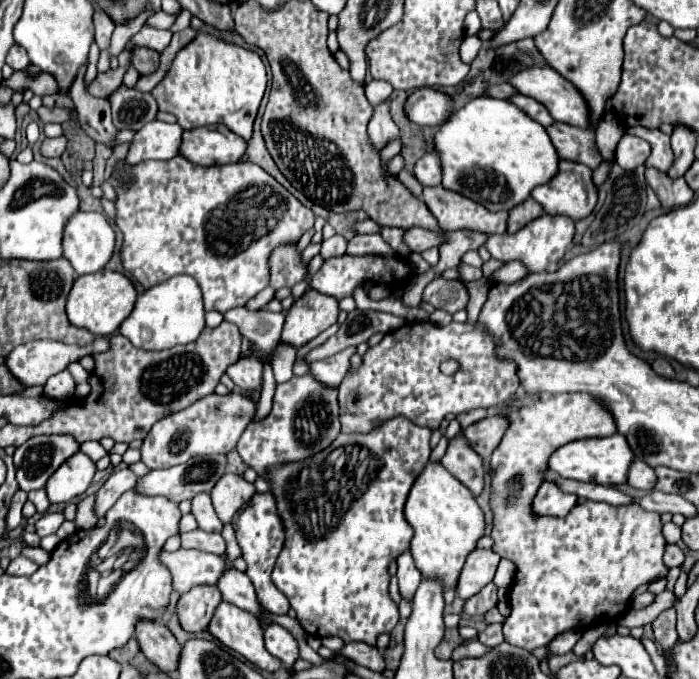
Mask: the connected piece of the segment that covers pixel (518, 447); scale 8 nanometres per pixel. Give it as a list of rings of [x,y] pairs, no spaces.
[[[556,394],[554,398],[540,398],[532,406],[518,410],[512,416],[512,422],[490,456],[490,464],[494,468],[492,474],[492,512],[494,512],[494,550],[516,564],[516,576],[510,588],[510,608],[512,614],[504,620],[504,640],[534,650],[538,646],[548,646],[558,634],[566,630],[584,630],[598,624],[608,624],[620,620],[630,608],[630,596],[638,586],[650,584],[668,574],[668,566],[664,564],[664,548],[666,540],[662,536],[660,516],[648,510],[642,510],[636,502],[630,506],[612,506],[606,502],[580,502],[576,504],[568,516],[552,518],[552,516],[536,516],[530,514],[532,498],[538,492],[542,480],[540,470],[546,470],[546,462],[554,450],[560,446],[592,436],[612,436],[616,432],[614,418],[610,418],[610,410],[602,406],[590,394]]]

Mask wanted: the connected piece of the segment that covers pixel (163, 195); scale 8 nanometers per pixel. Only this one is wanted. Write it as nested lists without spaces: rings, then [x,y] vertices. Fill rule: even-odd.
[[[182,156],[166,162],[142,162],[128,166],[120,162],[112,176],[112,186],[118,192],[116,200],[116,226],[122,232],[122,266],[144,286],[152,288],[176,274],[188,274],[196,278],[204,296],[204,310],[228,312],[236,306],[244,306],[270,282],[268,258],[274,248],[296,244],[300,236],[314,226],[314,214],[302,202],[298,202],[282,184],[278,184],[268,172],[252,162],[236,162],[224,166],[196,166]],[[116,172],[128,172],[136,182],[128,188],[120,188]]]

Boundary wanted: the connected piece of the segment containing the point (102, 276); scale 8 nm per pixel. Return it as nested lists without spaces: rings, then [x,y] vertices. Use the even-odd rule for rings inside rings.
[[[100,270],[88,276],[78,276],[74,280],[74,286],[66,302],[66,314],[74,326],[86,328],[94,336],[110,336],[120,328],[124,318],[132,312],[134,302],[136,302],[136,290],[124,274],[114,270]]]

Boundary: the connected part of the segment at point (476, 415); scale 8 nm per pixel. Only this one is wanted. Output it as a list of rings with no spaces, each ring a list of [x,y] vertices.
[[[472,410],[472,412],[462,413],[460,416],[456,416],[456,420],[460,422],[462,428],[468,428],[470,424],[474,424],[474,422],[478,422],[478,420],[486,418],[486,416],[488,416],[488,410]]]

